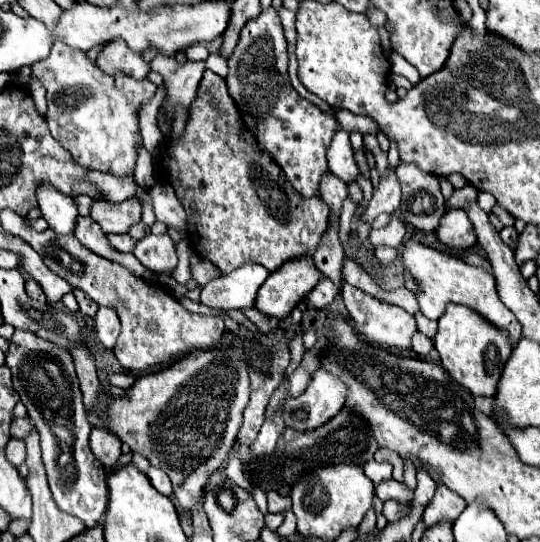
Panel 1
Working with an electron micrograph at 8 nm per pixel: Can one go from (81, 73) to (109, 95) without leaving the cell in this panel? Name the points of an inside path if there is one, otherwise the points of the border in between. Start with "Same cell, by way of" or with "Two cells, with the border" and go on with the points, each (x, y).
Same cell, by way of (98, 86)

